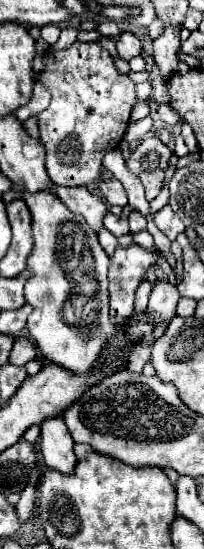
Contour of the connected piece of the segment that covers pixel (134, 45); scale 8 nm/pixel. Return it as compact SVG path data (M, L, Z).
M124 31L116 43L116 51L118 51L118 57L124 59L124 61L130 61L132 57L140 55L142 53L142 41L130 33L130 31Z

